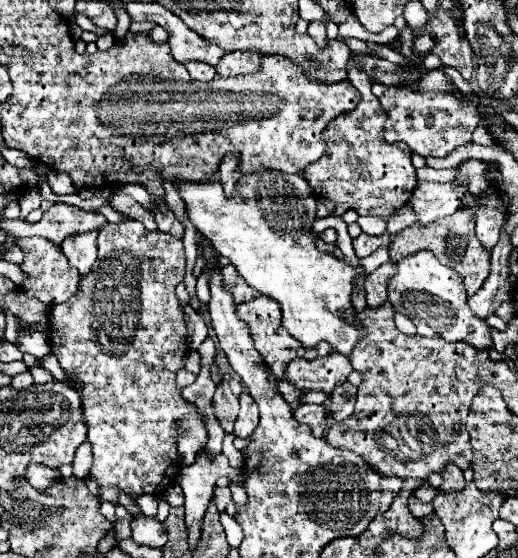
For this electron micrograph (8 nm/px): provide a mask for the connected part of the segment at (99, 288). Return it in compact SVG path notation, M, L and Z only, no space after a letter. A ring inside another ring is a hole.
M140 221L110 223L98 235L98 259L92 265L92 271L80 279L80 287L78 287L76 295L72 299L68 299L68 303L58 303L56 307L52 307L52 313L50 313L48 337L50 337L52 353L58 357L60 367L66 371L66 375L70 379L74 379L74 383L82 385L82 389L80 389L82 415L84 415L84 423L88 427L88 441L92 443L92 455L94 455L94 465L90 469L90 477L96 479L96 483L100 485L100 499L110 501L114 505L118 503L120 491L124 491L132 497L138 497L140 493L150 493L150 495L164 493L168 489L168 485L172 485L180 473L178 447L176 447L176 439L180 437L180 431L184 431L180 427L180 421L186 413L194 413L198 409L194 403L186 401L182 397L182 393L176 389L176 373L184 367L184 355L188 351L184 313L182 313L180 301L174 293L176 285L184 279L184 269L186 269L186 257L184 257L184 245L180 239L176 239L168 233L162 233L162 231L148 231Z

